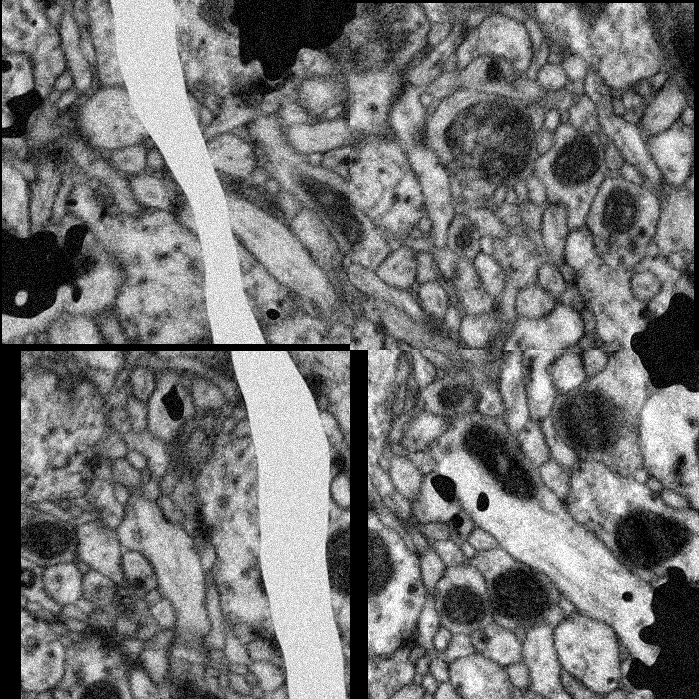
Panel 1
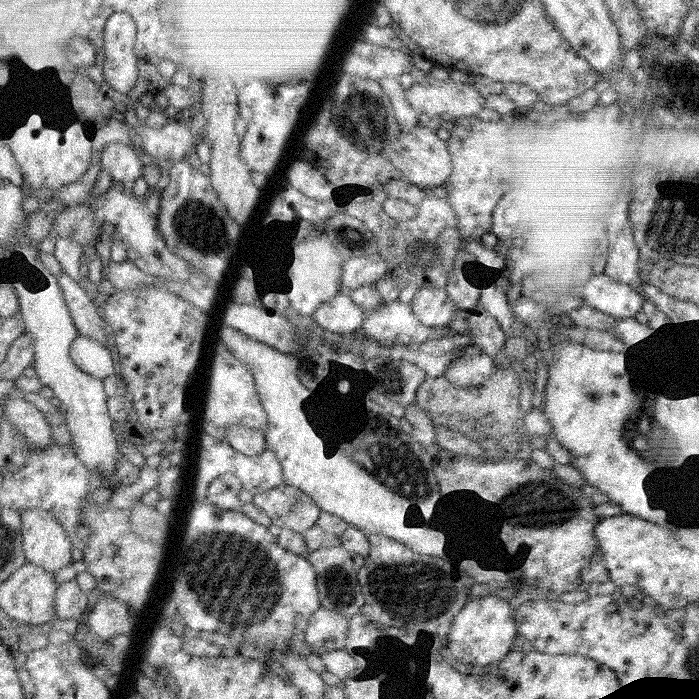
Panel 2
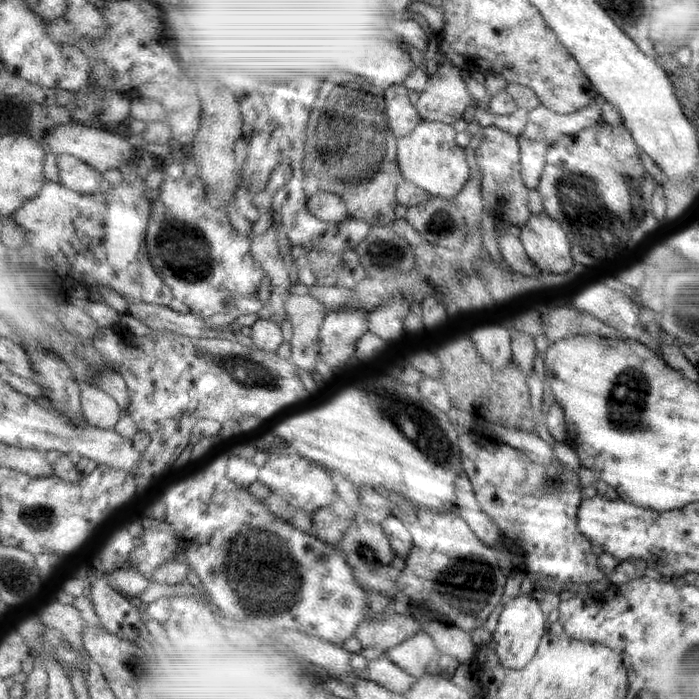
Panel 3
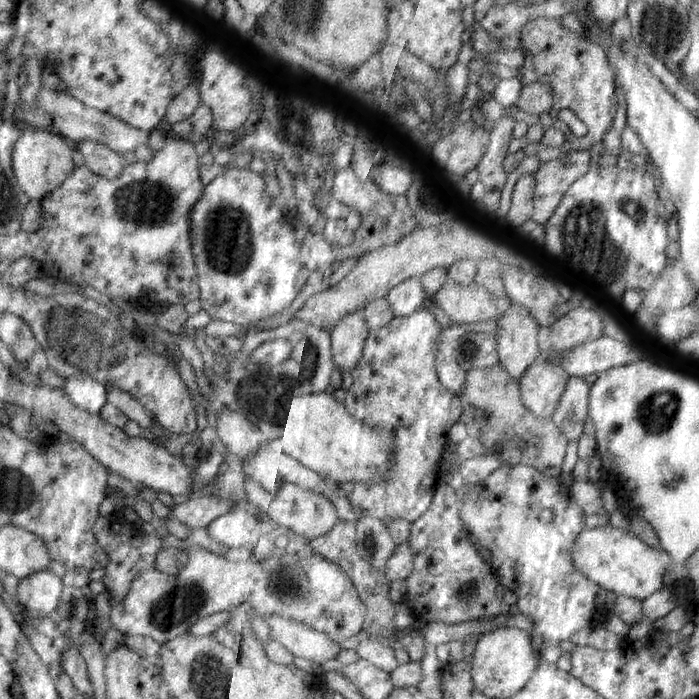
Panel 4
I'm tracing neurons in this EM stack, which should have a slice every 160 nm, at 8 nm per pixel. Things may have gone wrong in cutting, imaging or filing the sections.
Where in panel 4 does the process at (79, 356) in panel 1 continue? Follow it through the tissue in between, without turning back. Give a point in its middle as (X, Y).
(89, 394)

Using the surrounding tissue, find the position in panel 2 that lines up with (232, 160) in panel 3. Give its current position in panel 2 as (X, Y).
(242, 136)

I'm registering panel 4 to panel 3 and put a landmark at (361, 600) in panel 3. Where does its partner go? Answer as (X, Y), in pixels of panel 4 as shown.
(361, 607)

